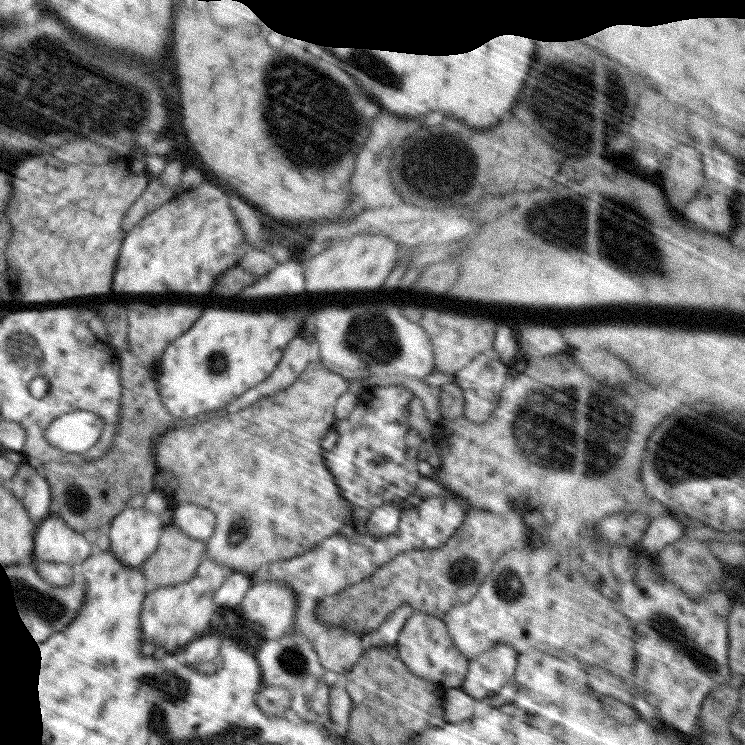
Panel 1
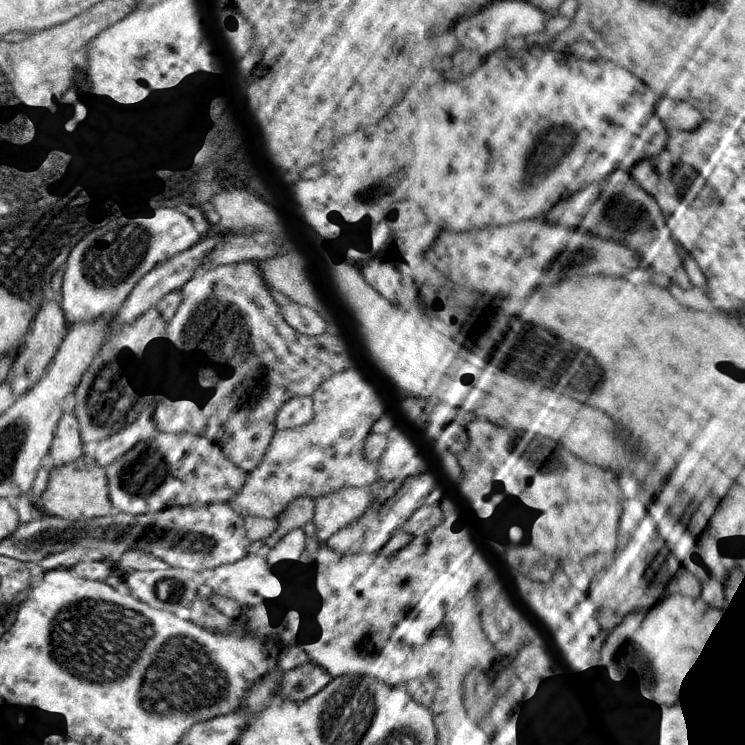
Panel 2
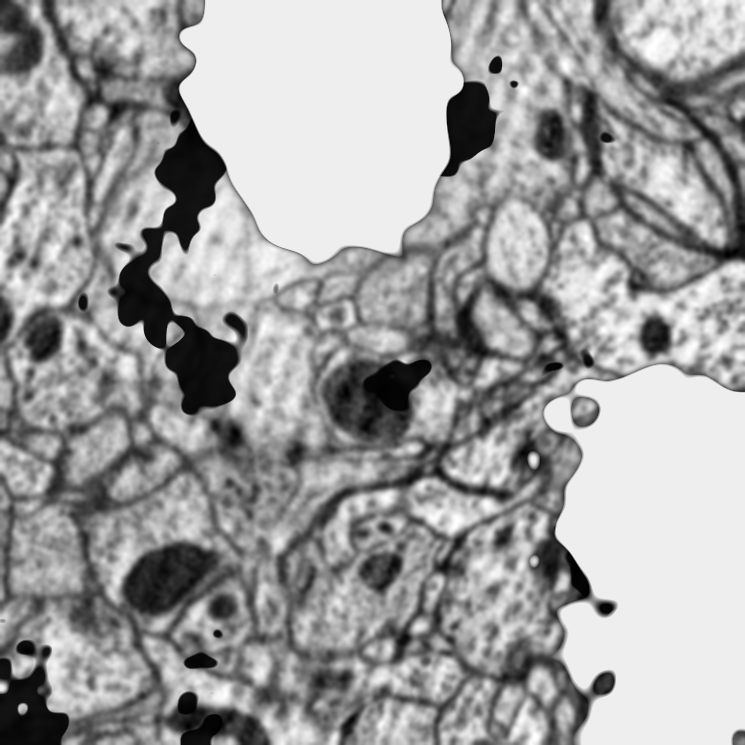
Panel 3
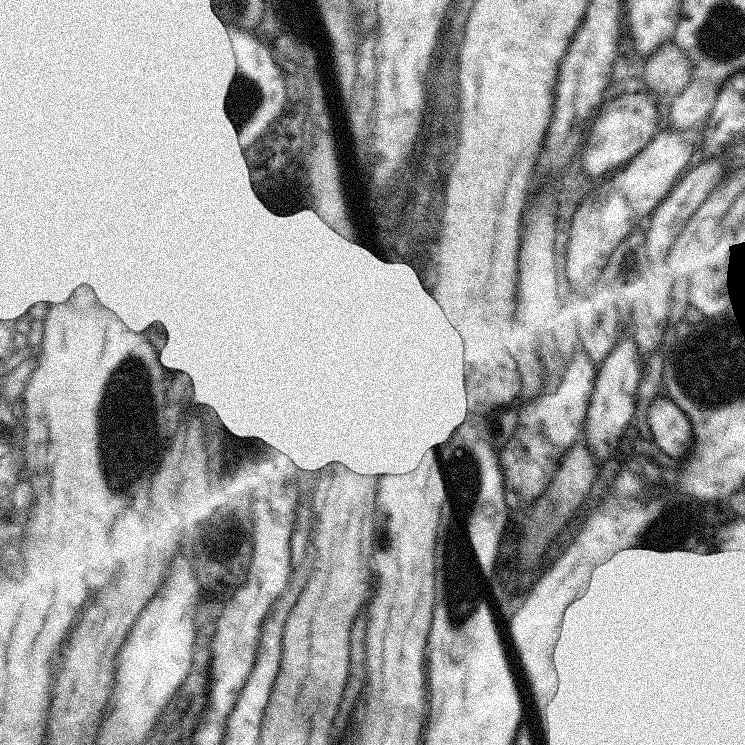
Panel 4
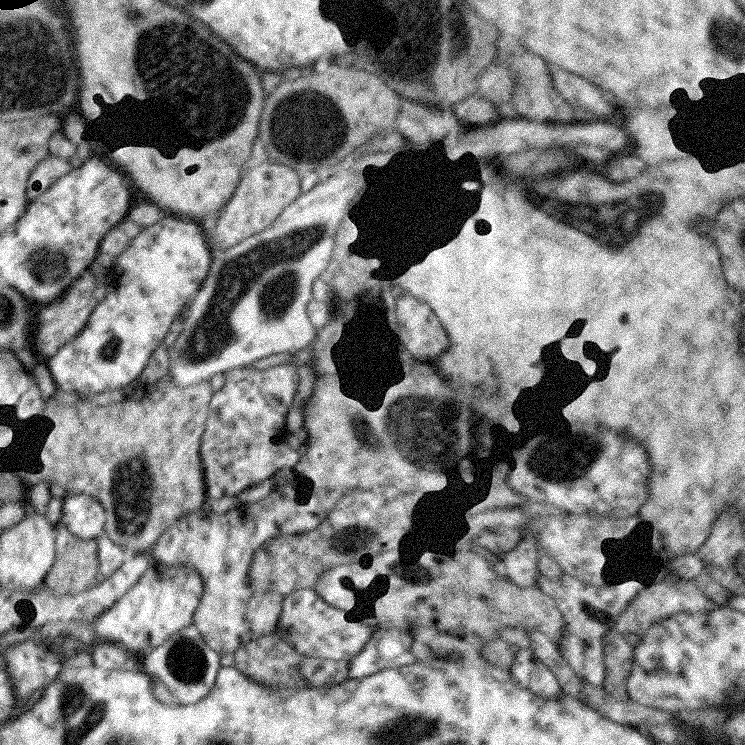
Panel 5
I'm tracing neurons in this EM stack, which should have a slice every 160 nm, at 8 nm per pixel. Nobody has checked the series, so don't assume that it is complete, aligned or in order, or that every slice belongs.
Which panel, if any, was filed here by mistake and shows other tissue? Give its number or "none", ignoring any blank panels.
4

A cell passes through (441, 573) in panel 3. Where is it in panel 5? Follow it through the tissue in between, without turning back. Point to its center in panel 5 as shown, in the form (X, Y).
(318, 631)

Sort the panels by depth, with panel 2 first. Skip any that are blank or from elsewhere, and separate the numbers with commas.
2, 5, 1, 3

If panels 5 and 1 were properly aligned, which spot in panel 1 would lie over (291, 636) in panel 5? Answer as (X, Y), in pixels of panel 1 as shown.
(408, 660)

